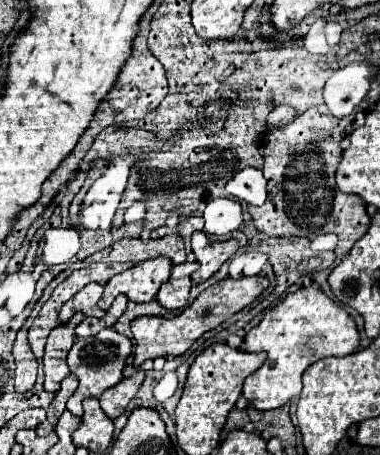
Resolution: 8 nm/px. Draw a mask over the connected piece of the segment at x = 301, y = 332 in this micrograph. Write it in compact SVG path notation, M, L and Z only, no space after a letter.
M302 287L294 293L288 293L276 307L264 313L264 319L246 333L244 351L258 353L264 351L268 359L264 365L246 377L242 395L258 409L270 411L286 405L292 397L300 395L302 373L308 365L324 357L344 357L358 349L358 329L348 311L336 305L320 289Z

